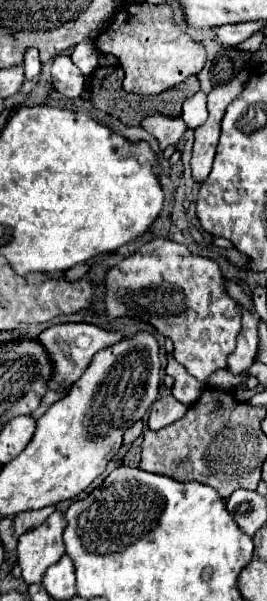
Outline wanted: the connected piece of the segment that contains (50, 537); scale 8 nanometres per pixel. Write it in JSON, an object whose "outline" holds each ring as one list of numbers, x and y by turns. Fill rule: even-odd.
{"outline":[[54,511,40,527,26,531,18,539,16,559,22,569,22,579,26,583,40,583,44,571,64,555,64,517]]}

